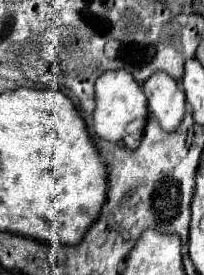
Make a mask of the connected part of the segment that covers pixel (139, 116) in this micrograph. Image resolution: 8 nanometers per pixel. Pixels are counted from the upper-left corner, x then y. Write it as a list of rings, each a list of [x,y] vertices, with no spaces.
[[[127,70],[103,72],[95,84],[95,100],[97,100],[97,108],[93,112],[95,136],[109,140],[109,142],[121,142],[127,148],[135,148],[141,142],[145,124],[149,118],[143,86],[137,84],[135,78],[131,76],[131,72],[127,72]]]

